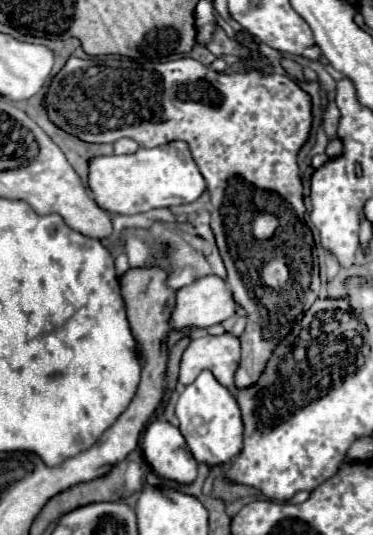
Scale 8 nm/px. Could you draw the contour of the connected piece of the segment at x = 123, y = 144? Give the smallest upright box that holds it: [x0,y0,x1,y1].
[114,139,138,155]

